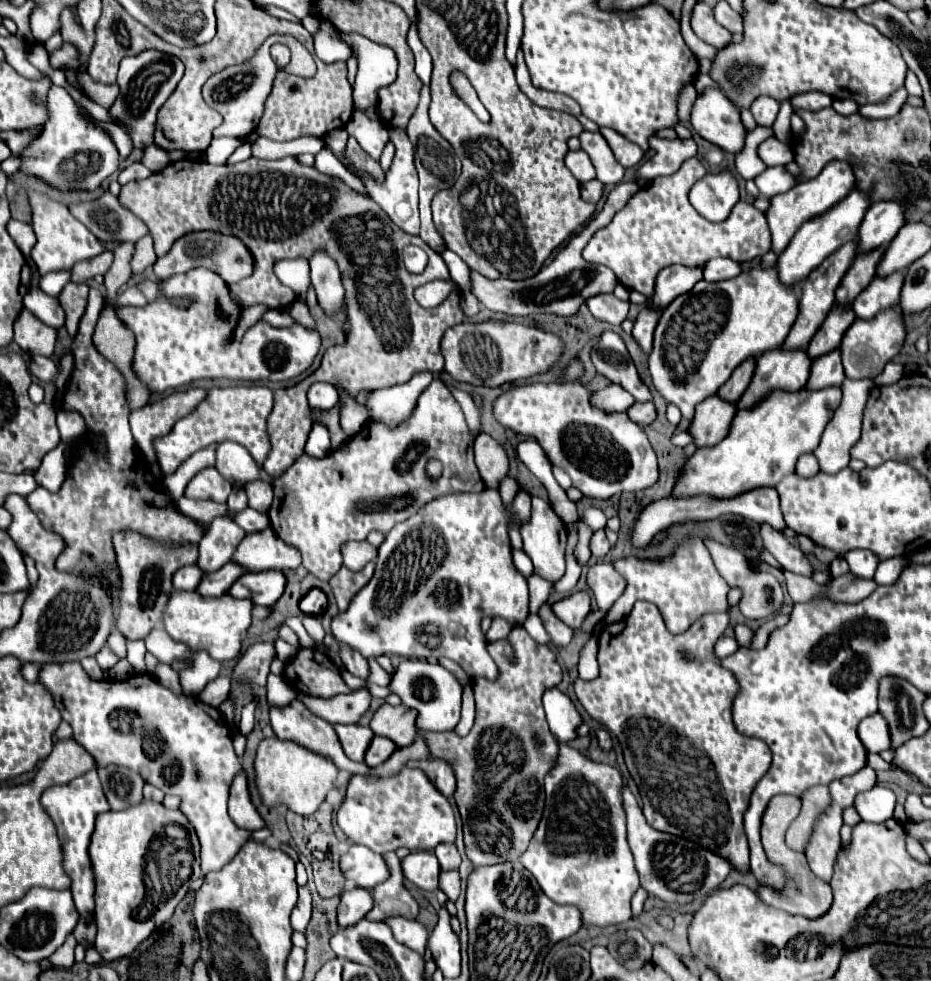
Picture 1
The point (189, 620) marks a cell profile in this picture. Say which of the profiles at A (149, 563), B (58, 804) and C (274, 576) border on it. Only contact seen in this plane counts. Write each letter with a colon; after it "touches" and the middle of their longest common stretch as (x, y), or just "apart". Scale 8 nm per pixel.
A: touches (165, 607)
B: apart
C: touches (240, 598)

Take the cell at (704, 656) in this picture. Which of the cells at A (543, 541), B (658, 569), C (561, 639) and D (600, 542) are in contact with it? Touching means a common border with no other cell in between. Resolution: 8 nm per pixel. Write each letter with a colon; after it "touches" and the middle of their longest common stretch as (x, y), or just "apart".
A: apart
B: touches (663, 616)
C: apart
D: apart

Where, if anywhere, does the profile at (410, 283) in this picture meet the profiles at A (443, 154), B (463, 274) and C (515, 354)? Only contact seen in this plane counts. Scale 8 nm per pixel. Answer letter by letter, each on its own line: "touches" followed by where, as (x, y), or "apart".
A: touches (427, 244)
B: touches (446, 265)
C: touches (441, 340)

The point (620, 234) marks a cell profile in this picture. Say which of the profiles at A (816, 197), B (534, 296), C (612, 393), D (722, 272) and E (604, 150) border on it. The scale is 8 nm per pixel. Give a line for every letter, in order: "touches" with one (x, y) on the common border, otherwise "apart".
A: touches (769, 231)
B: touches (596, 231)
C: apart
D: touches (720, 257)
E: apart

